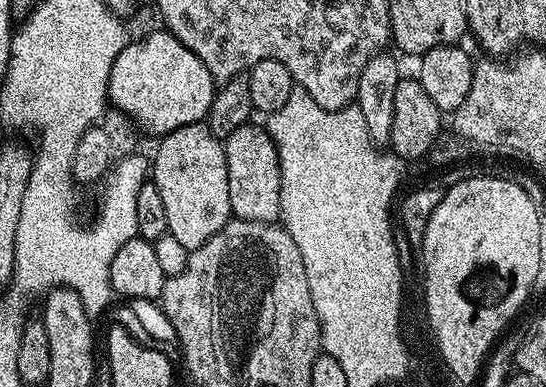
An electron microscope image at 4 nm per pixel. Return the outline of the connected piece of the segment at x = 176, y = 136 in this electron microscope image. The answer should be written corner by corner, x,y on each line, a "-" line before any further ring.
199,123
180,127
161,138
158,150
152,153
152,180
168,214
168,233
188,250
199,249
216,231
232,219
228,199
228,163
225,144
211,131
209,124

